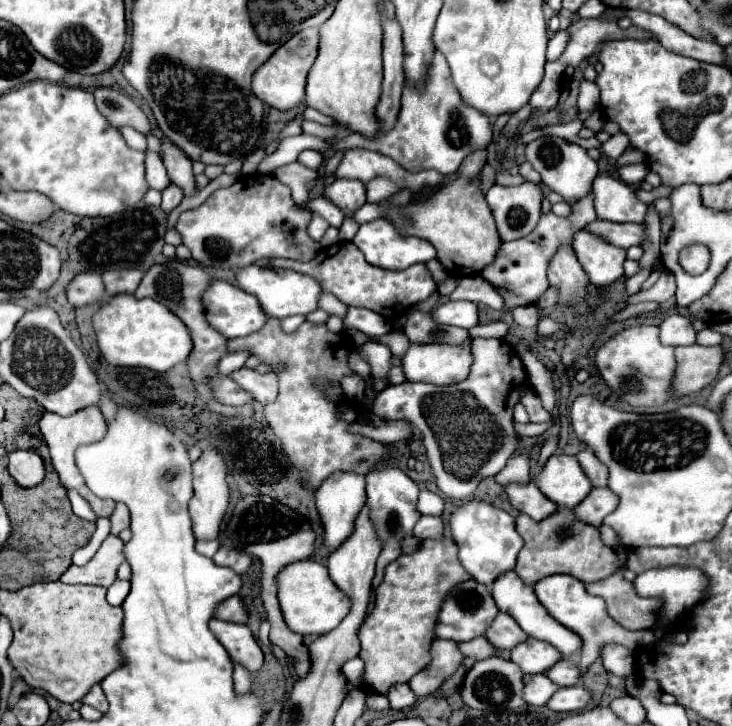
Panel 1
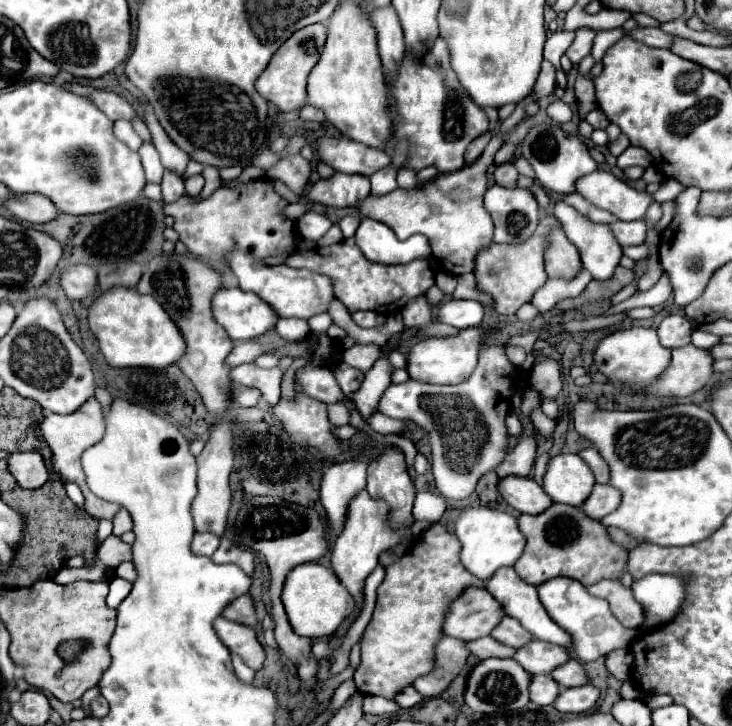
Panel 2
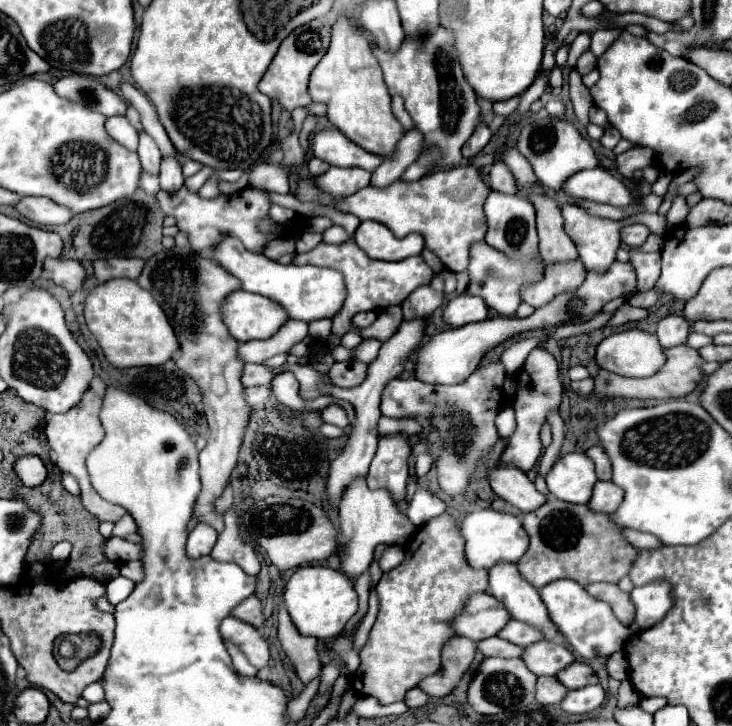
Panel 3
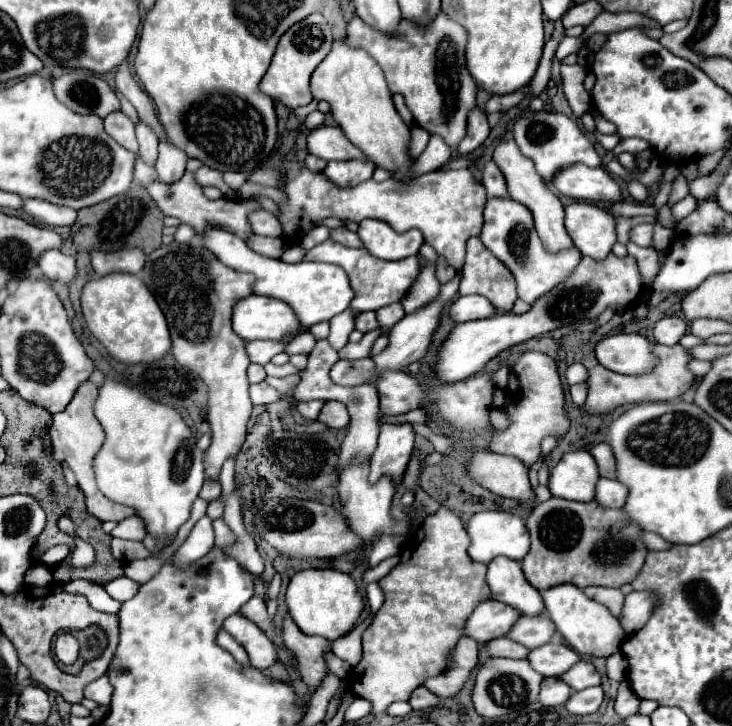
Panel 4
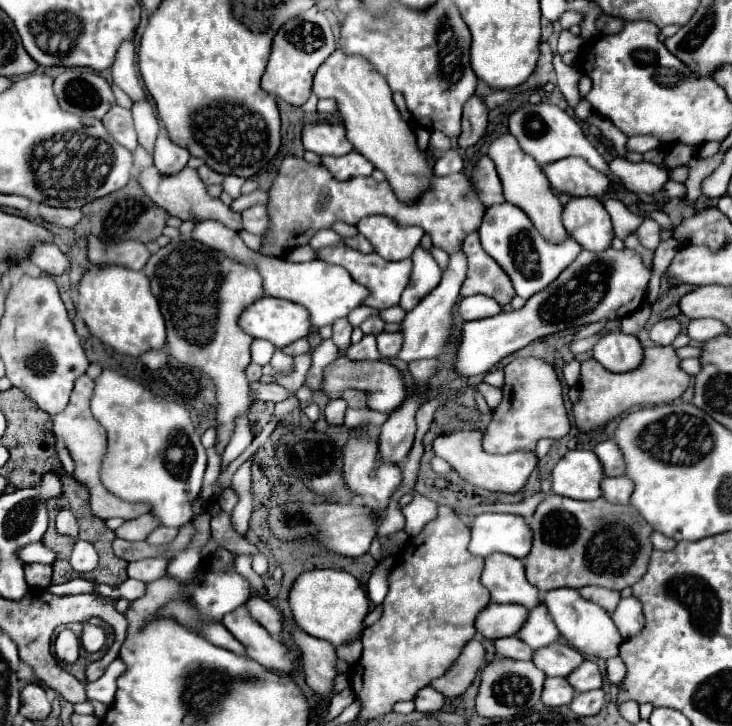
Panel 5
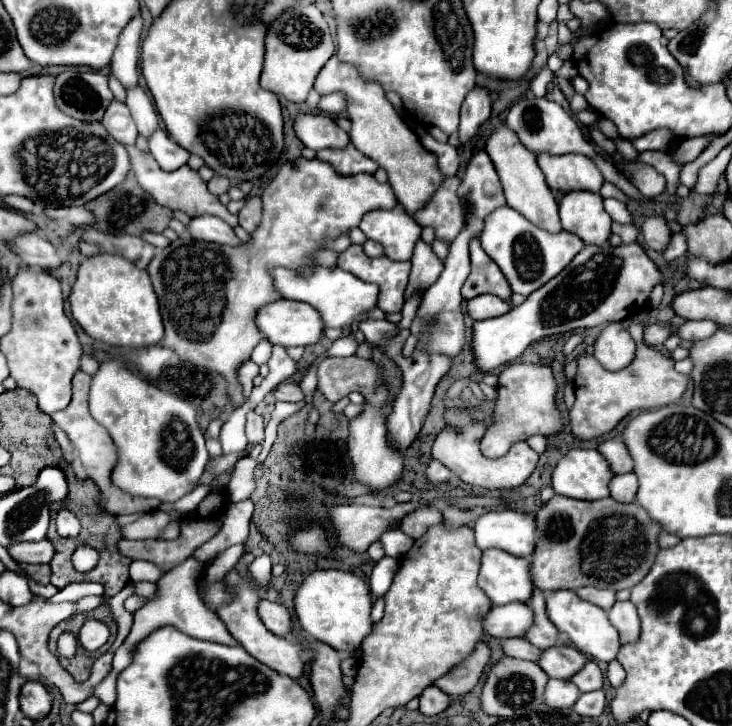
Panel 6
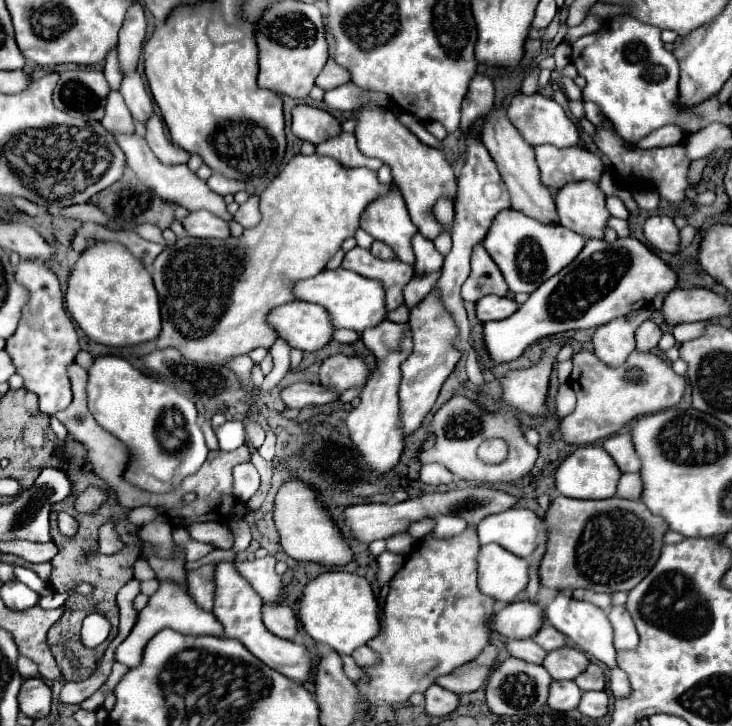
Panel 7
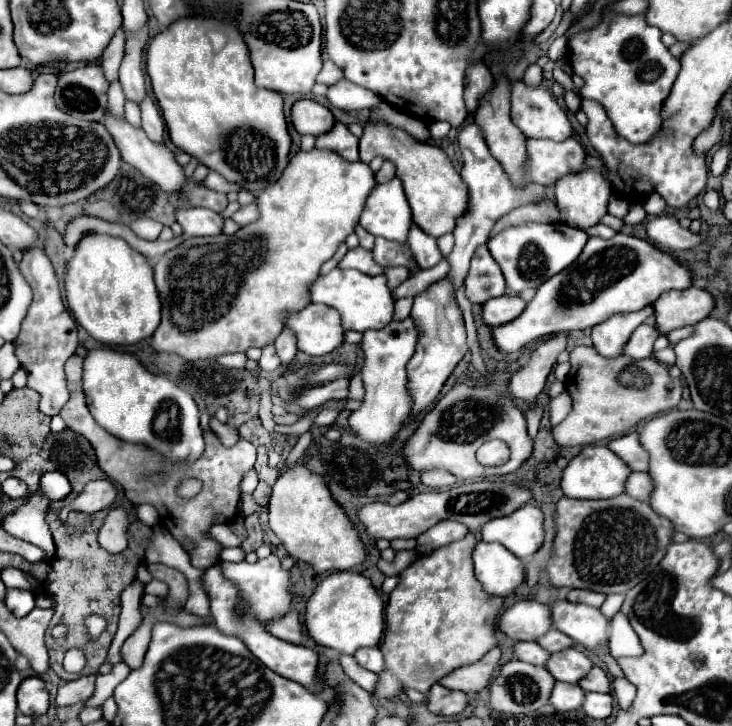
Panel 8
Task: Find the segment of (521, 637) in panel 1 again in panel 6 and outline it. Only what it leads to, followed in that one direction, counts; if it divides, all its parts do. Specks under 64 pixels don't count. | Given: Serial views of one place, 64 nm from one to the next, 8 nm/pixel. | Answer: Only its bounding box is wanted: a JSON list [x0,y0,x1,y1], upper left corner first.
[524,590,558,650]

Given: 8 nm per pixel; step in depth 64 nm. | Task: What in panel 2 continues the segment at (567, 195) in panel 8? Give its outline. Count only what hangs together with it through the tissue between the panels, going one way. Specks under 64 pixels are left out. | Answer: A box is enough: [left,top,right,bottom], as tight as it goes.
[552,202,622,280]

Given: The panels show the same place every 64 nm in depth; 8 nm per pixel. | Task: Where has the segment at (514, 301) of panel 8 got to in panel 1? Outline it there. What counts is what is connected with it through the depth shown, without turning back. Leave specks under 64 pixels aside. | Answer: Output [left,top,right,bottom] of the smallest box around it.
[432,302,478,328]

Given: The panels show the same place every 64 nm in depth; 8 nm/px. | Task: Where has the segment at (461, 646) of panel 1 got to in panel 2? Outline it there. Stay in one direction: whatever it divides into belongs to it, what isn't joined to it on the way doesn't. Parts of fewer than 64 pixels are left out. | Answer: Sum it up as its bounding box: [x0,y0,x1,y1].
[466,636,516,660]

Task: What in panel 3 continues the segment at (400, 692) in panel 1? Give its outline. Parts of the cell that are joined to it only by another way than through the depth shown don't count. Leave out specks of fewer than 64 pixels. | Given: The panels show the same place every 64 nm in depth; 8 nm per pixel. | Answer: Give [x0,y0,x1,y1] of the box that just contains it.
[404,688,428,708]

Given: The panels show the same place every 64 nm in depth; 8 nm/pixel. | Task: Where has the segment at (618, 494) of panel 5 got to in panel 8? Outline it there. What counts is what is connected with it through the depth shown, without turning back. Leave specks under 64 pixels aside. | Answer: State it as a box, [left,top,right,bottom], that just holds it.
[624,472,652,500]

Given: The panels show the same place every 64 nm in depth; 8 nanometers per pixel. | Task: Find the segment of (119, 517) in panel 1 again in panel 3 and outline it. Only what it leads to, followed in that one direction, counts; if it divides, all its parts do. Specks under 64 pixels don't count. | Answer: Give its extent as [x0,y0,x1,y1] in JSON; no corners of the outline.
[114,514,136,538]

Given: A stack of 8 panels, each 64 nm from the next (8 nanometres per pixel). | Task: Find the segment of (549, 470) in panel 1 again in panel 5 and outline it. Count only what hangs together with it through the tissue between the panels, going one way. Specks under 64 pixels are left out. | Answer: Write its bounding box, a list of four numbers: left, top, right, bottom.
[552,450,604,500]

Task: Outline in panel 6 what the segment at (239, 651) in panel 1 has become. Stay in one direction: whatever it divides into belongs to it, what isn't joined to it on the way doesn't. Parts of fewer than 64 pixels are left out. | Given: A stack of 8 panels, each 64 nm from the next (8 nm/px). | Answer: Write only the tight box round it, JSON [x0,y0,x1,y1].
[218,570,304,678]

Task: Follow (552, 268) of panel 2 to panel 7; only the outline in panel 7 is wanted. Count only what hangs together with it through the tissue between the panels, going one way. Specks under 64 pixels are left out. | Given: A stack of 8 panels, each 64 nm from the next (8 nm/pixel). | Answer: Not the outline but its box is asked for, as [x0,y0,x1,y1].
[482,108,558,226]

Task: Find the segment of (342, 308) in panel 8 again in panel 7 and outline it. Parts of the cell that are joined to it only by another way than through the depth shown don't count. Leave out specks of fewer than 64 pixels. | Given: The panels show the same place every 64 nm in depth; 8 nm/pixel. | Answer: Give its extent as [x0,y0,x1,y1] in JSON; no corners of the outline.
[292,268,386,332]

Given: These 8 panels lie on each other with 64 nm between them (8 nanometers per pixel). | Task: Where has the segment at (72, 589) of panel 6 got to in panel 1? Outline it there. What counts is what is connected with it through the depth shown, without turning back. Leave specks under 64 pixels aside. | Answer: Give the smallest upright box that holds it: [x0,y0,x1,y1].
[106,580,130,606]

